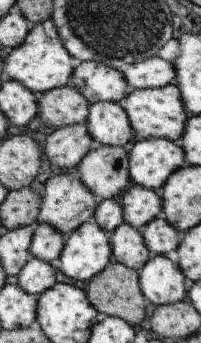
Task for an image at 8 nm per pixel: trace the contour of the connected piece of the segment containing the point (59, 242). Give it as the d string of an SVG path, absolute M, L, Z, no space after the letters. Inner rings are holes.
M37 224L34 227L35 234L30 248L32 256L45 262L56 263L65 248L66 239L63 238L63 234L49 224Z

